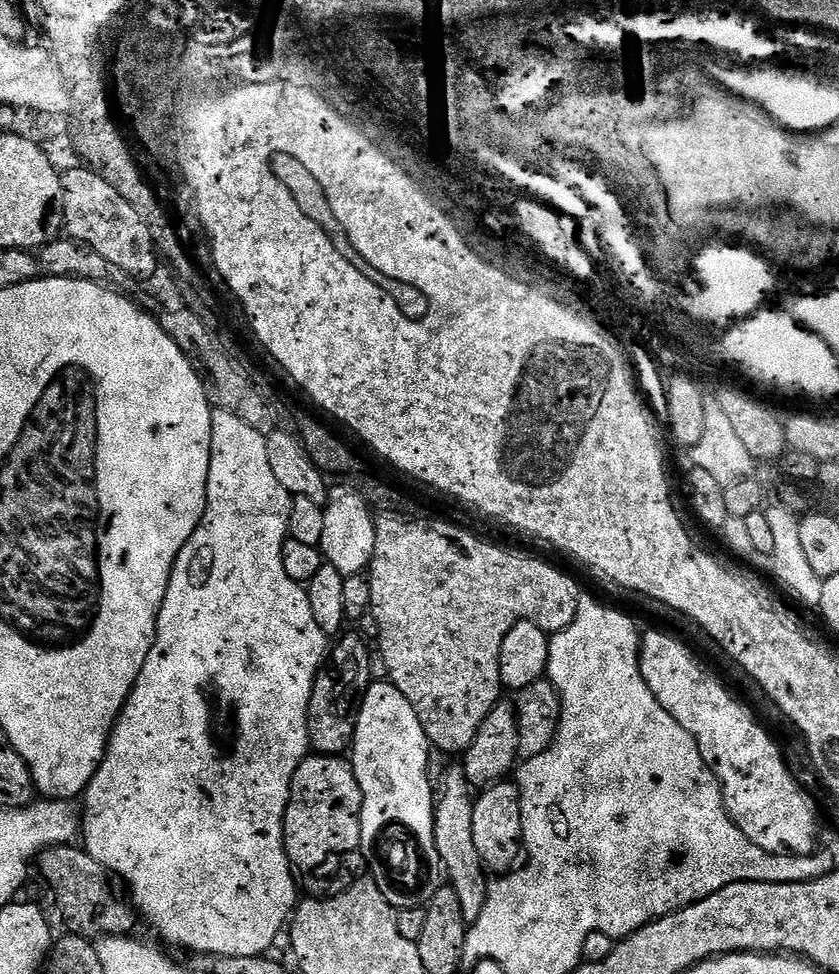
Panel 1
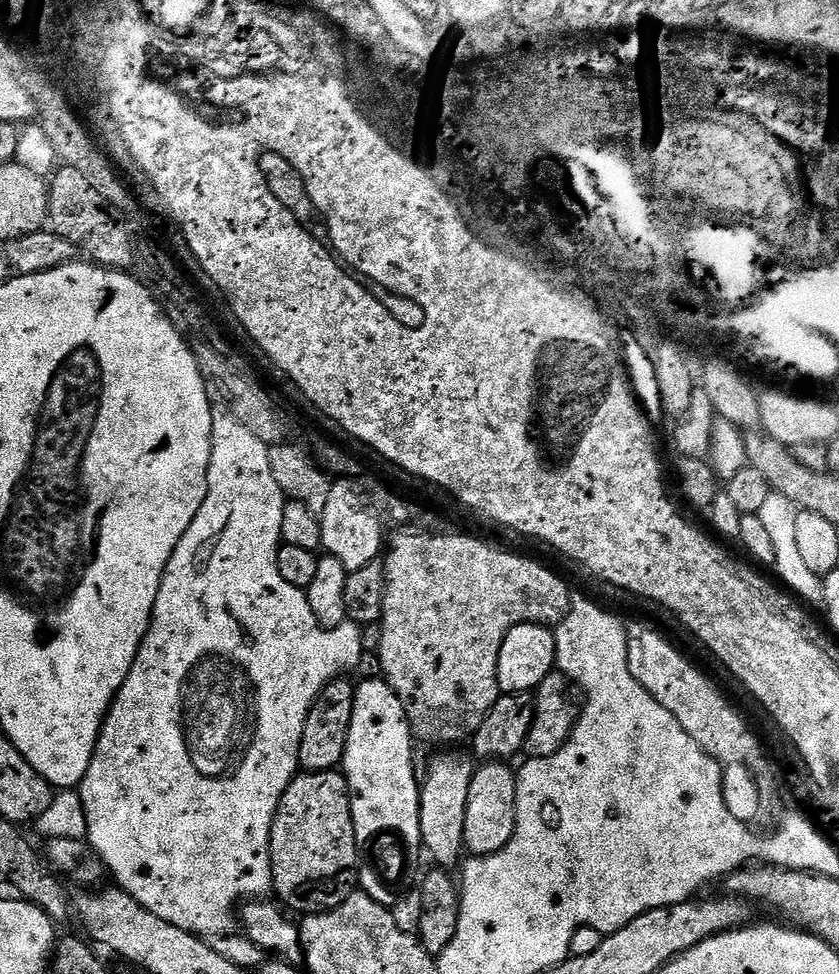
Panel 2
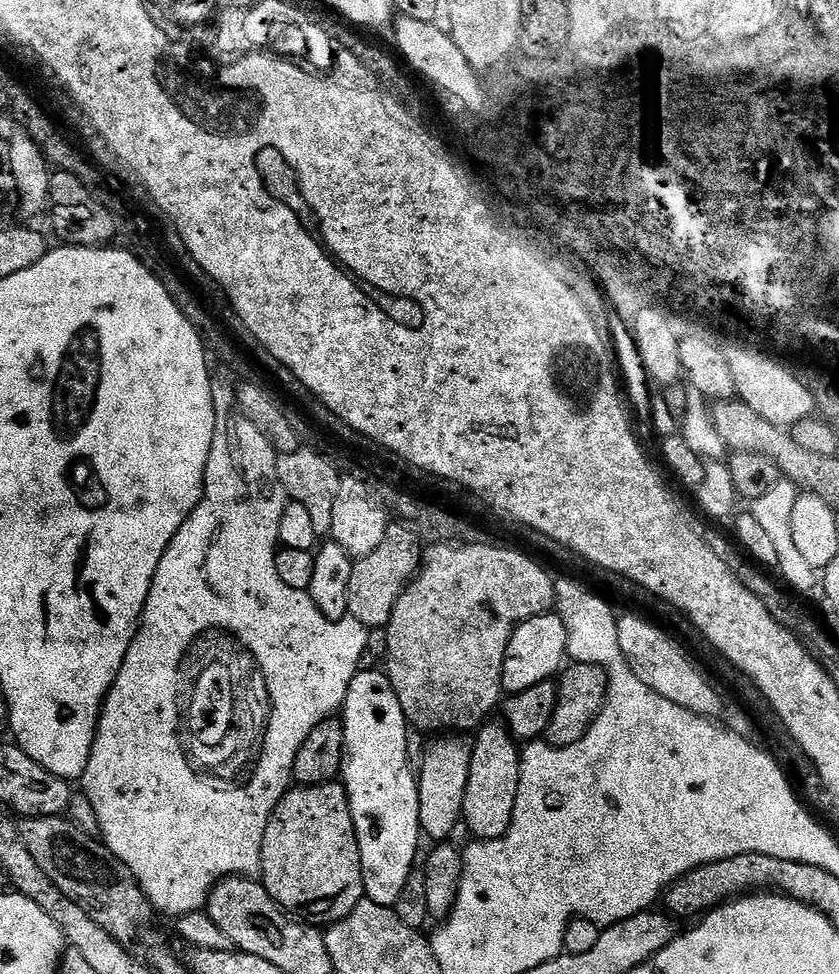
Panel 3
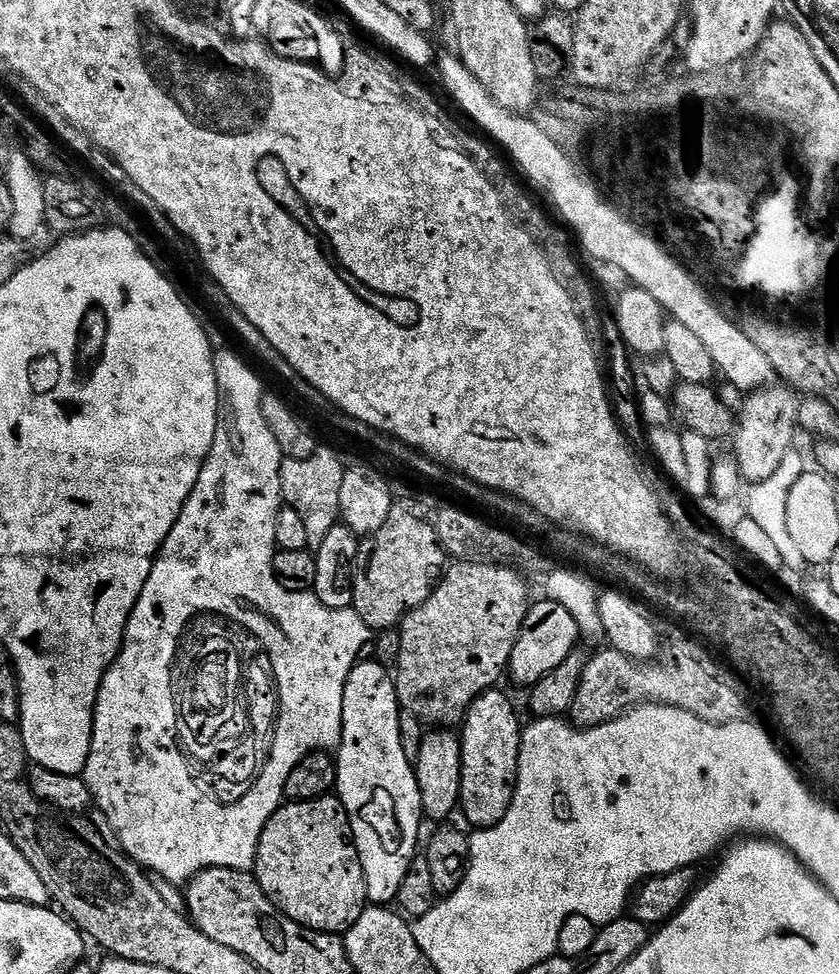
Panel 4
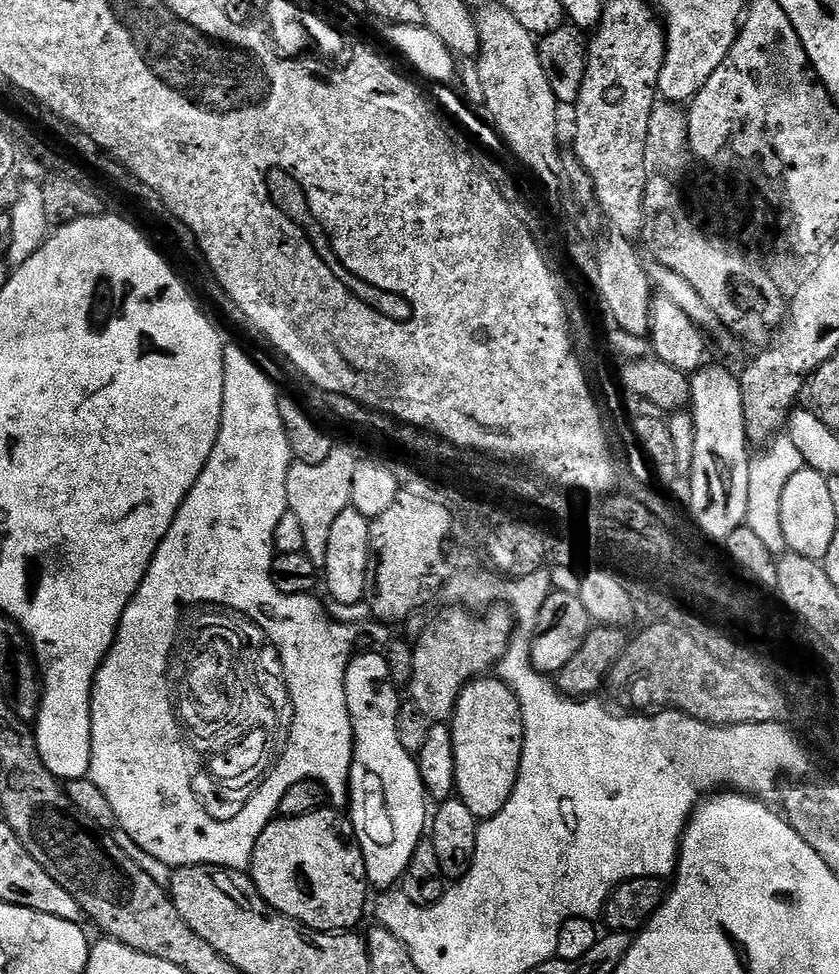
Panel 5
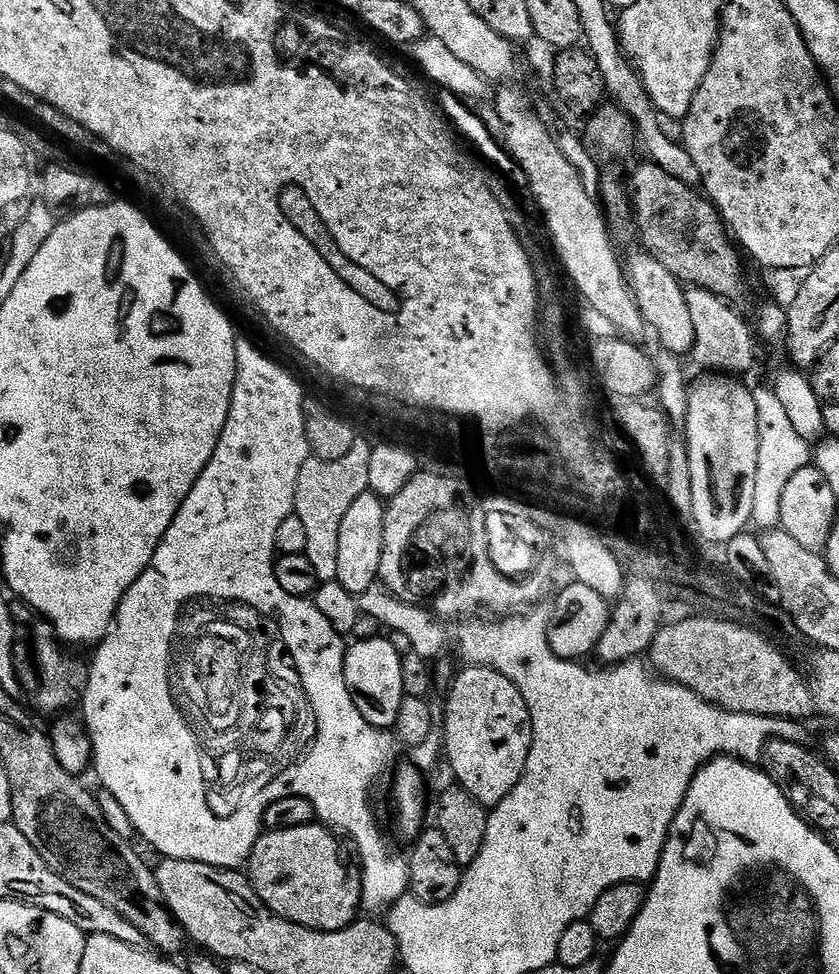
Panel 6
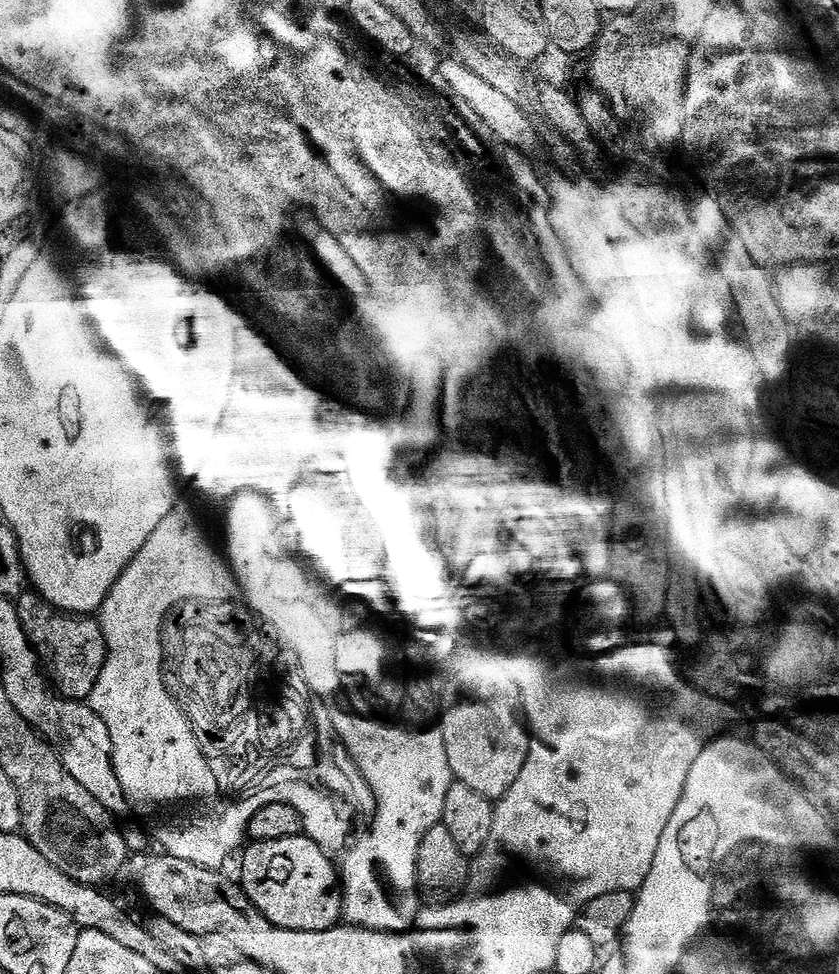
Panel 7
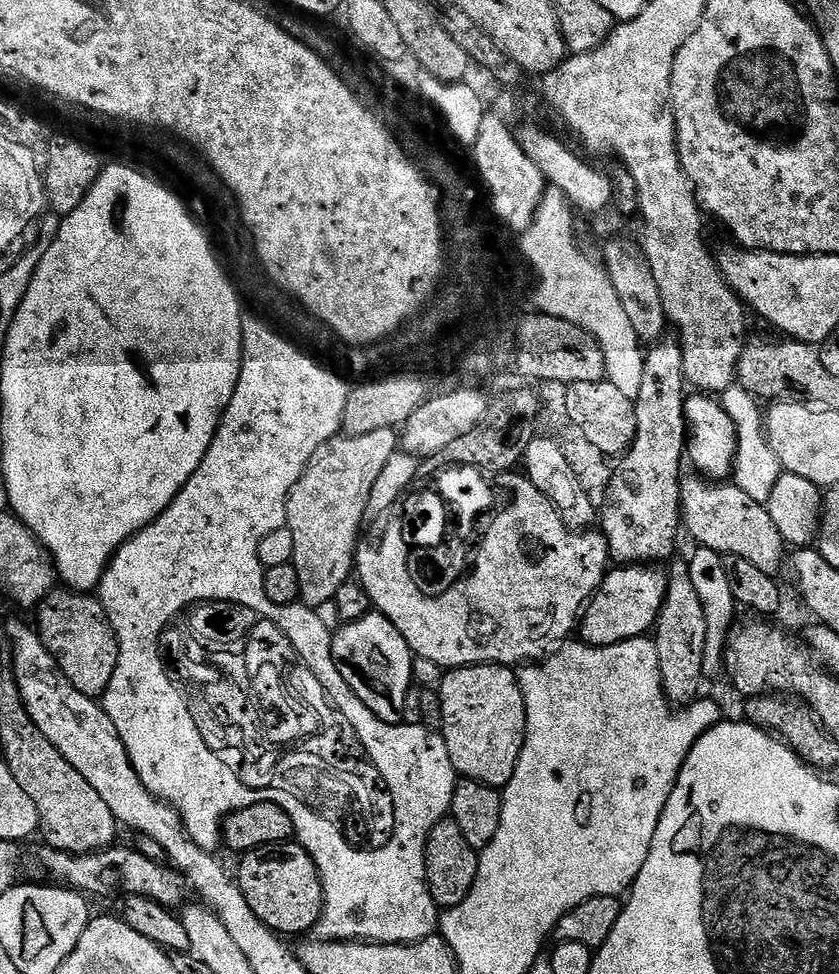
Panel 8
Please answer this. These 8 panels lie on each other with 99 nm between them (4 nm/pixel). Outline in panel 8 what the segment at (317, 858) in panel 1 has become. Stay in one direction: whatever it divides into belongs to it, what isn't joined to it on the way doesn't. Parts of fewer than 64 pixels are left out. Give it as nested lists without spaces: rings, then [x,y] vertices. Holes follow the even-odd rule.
[[[298,842],[274,844],[270,848],[255,848],[252,852],[243,853],[240,864],[238,883],[250,910],[258,914],[260,921],[281,937],[300,936],[303,932],[311,933],[324,909],[324,887],[320,881],[320,869],[313,862],[312,855]]]

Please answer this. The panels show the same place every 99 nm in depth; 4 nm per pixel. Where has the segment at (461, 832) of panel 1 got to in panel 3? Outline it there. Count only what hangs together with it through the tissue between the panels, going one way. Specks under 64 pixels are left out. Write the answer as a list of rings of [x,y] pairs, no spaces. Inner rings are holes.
[[[444,734],[435,737],[422,756],[418,768],[419,822],[423,835],[434,842],[449,839],[463,817],[466,783],[470,774],[474,742],[464,734]]]

